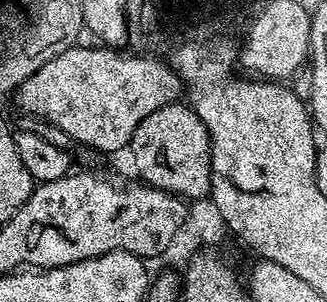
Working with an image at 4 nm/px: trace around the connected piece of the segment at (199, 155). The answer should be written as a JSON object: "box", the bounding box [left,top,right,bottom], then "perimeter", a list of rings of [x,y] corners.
{"box":[127,103,213,199],"perimeter":[[[174,103],[151,111],[127,146],[133,152],[136,176],[146,185],[174,193],[182,199],[208,198],[213,187],[213,151],[207,127],[199,115],[185,103]]]}

